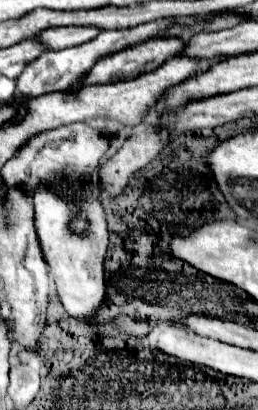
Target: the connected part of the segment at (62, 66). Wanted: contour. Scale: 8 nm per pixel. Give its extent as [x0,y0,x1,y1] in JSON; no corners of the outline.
[16,17,242,97]

